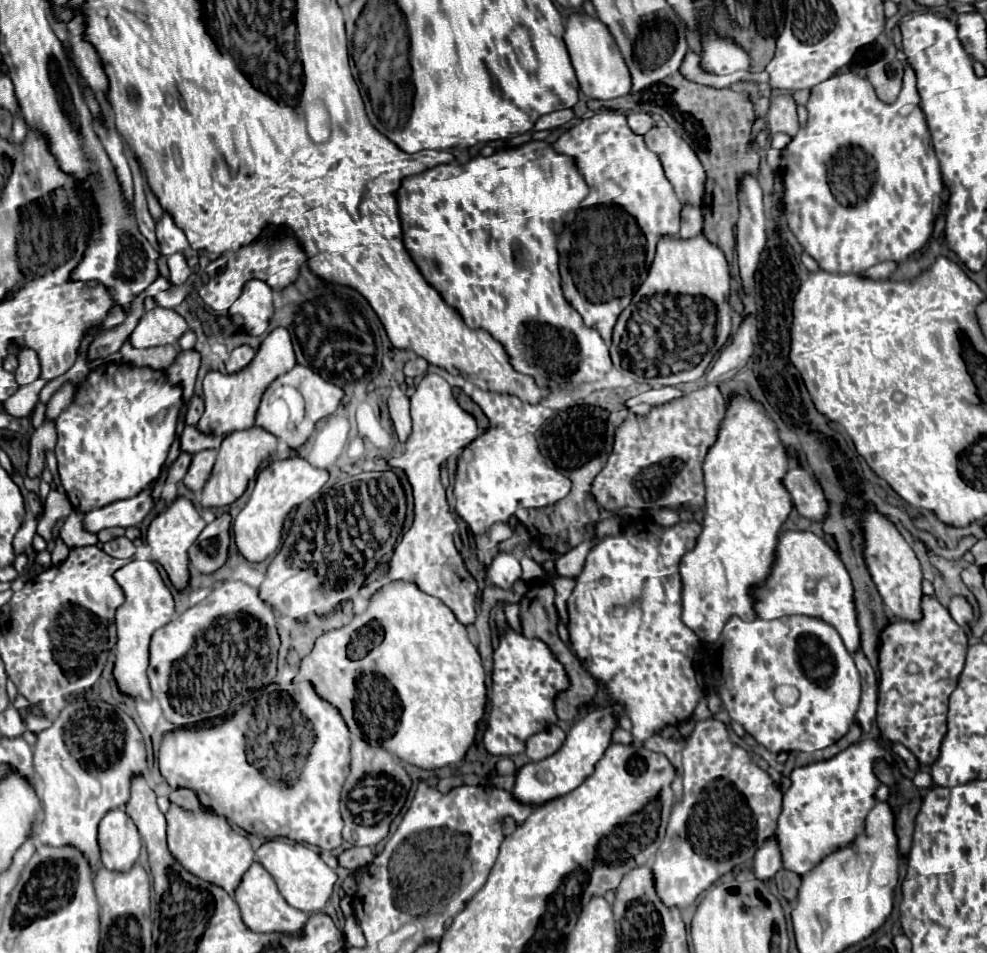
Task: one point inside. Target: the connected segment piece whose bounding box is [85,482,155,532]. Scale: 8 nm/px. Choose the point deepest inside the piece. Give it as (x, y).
(130, 512)

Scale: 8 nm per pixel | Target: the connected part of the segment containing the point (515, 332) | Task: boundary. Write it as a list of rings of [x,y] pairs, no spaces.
[[[531,140],[519,148],[509,148],[509,150],[499,150],[487,158],[473,158],[467,164],[439,164],[433,166],[421,174],[413,174],[403,178],[401,188],[397,190],[397,206],[399,206],[399,218],[401,218],[401,228],[403,228],[403,244],[407,246],[407,252],[411,254],[413,262],[419,266],[419,272],[423,278],[441,294],[441,298],[463,318],[463,322],[469,328],[483,328],[487,330],[505,350],[509,356],[511,366],[535,378],[537,386],[543,386],[551,390],[553,396],[567,396],[567,392],[577,392],[585,384],[599,382],[605,378],[605,374],[611,370],[611,358],[609,358],[609,348],[605,346],[603,338],[599,336],[597,330],[589,328],[583,324],[581,314],[567,302],[561,290],[561,276],[559,276],[559,252],[557,252],[557,238],[559,232],[563,230],[563,218],[569,210],[573,210],[585,196],[589,194],[587,184],[583,182],[583,174],[579,174],[579,168],[575,166],[573,158],[567,158],[565,154],[559,154],[553,144],[543,142],[543,140]]]

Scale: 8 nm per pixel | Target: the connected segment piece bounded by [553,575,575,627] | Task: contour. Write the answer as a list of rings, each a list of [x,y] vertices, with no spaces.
[[[558,575],[553,580],[553,587],[556,592],[555,605],[558,610],[559,617],[562,623],[567,627],[569,617],[566,600],[568,600],[568,597],[571,595],[571,592],[575,587],[575,580]]]

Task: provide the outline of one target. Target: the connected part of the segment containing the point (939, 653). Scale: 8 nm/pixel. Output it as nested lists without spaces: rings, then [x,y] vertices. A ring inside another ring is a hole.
[[[923,596],[921,610],[923,610],[923,616],[919,622],[895,620],[883,628],[883,634],[879,634],[879,638],[881,638],[881,646],[879,646],[881,680],[879,680],[879,700],[877,700],[875,722],[887,740],[907,746],[923,766],[931,766],[939,756],[941,742],[947,734],[947,708],[949,708],[947,702],[949,702],[951,692],[957,686],[969,644],[967,644],[965,630],[951,618],[949,610],[945,606],[941,606],[941,602],[935,596],[931,596],[931,598]]]

